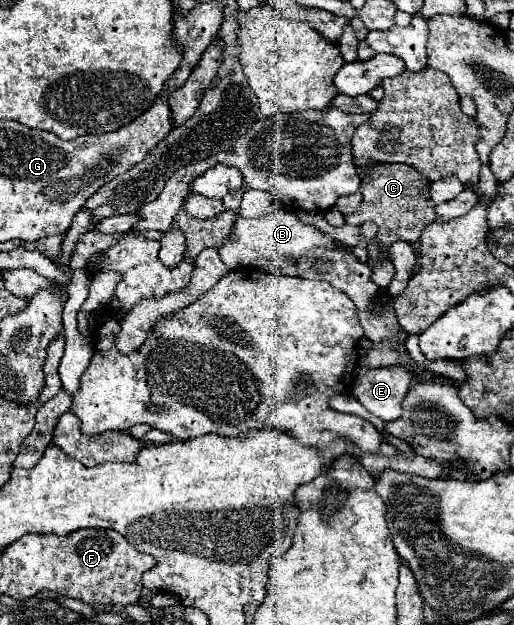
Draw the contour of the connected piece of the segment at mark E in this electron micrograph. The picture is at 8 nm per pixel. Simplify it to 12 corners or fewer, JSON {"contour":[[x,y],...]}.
{"contour":[[408,365],[358,375],[356,399],[382,421],[402,413]]}

